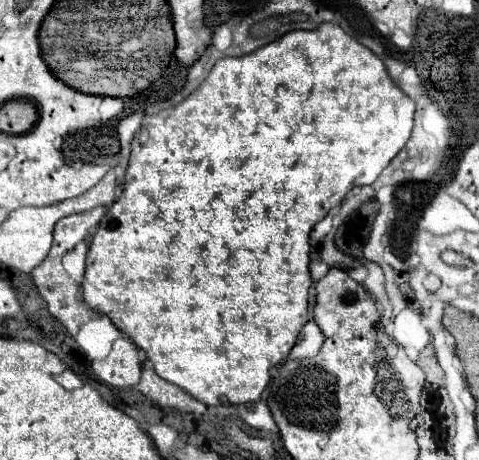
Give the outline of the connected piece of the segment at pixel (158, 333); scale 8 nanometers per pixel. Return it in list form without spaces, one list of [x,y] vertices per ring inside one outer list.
[[[323,22],[315,30],[291,30],[239,58],[221,58],[207,80],[189,98],[173,108],[143,118],[141,130],[131,142],[131,164],[125,174],[123,194],[101,218],[89,244],[87,268],[81,284],[85,302],[101,314],[107,314],[121,332],[129,334],[135,344],[145,350],[153,370],[163,380],[177,384],[199,402],[209,406],[259,402],[261,392],[269,384],[269,368],[287,358],[291,346],[297,342],[301,326],[309,320],[309,234],[313,226],[323,220],[331,208],[339,206],[351,188],[375,182],[383,168],[407,144],[413,128],[413,112],[415,102],[391,80],[381,58],[331,22]]]

